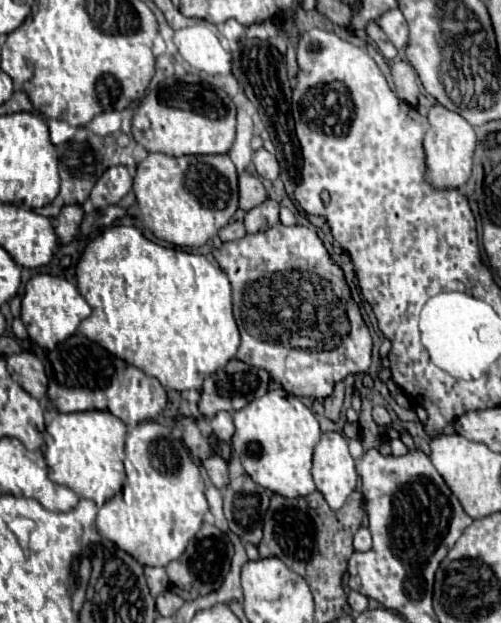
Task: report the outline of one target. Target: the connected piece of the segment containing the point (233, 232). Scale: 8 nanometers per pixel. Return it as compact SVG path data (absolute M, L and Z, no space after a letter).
M234 221L234 223L226 225L226 227L220 231L220 239L222 239L222 241L234 241L234 239L242 239L244 235L246 235L244 221Z

